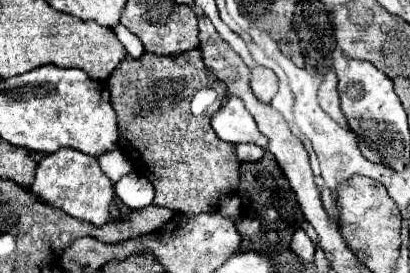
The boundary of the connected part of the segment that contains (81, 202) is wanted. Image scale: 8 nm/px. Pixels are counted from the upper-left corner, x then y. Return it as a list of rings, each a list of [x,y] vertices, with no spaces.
[[[59,149],[41,159],[31,191],[45,203],[63,209],[67,215],[89,221],[95,227],[103,227],[109,219],[115,219],[111,205],[115,205],[115,183],[101,171],[99,163],[91,155],[83,155],[77,149]]]

